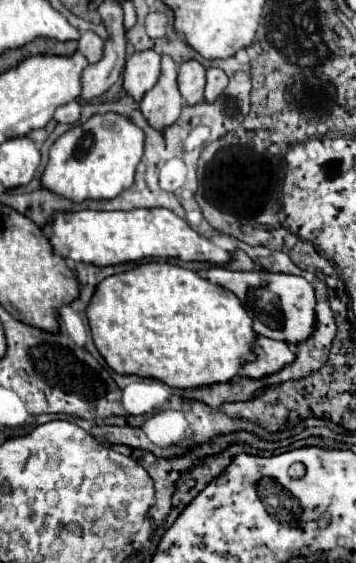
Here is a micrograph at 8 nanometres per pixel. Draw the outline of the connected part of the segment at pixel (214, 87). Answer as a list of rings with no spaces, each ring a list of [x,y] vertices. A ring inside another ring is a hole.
[[[214,66],[208,68],[208,82],[206,82],[204,98],[208,102],[216,100],[222,94],[222,90],[226,88],[226,84],[228,84],[228,76],[226,76],[226,72],[222,68],[214,68]]]

